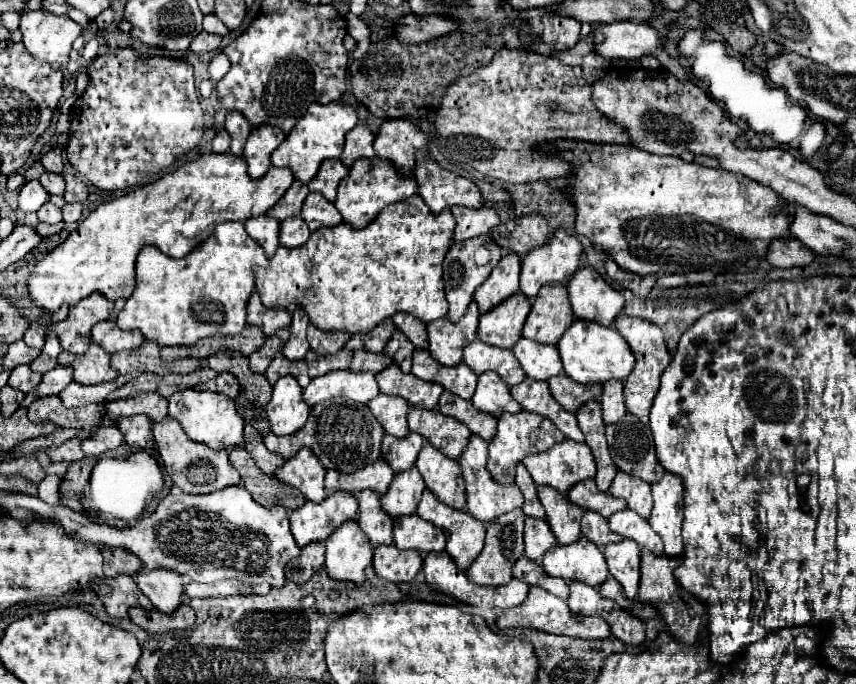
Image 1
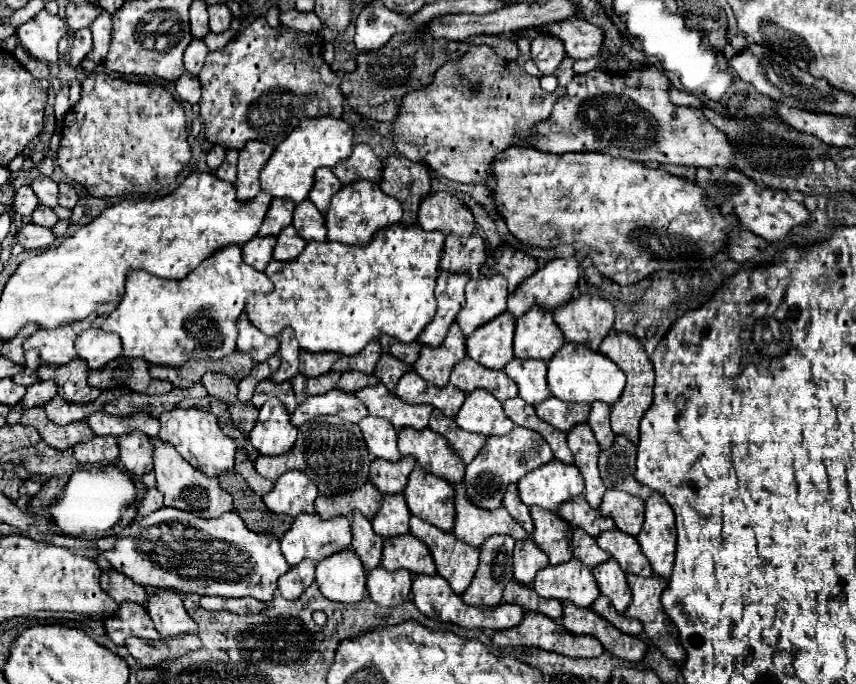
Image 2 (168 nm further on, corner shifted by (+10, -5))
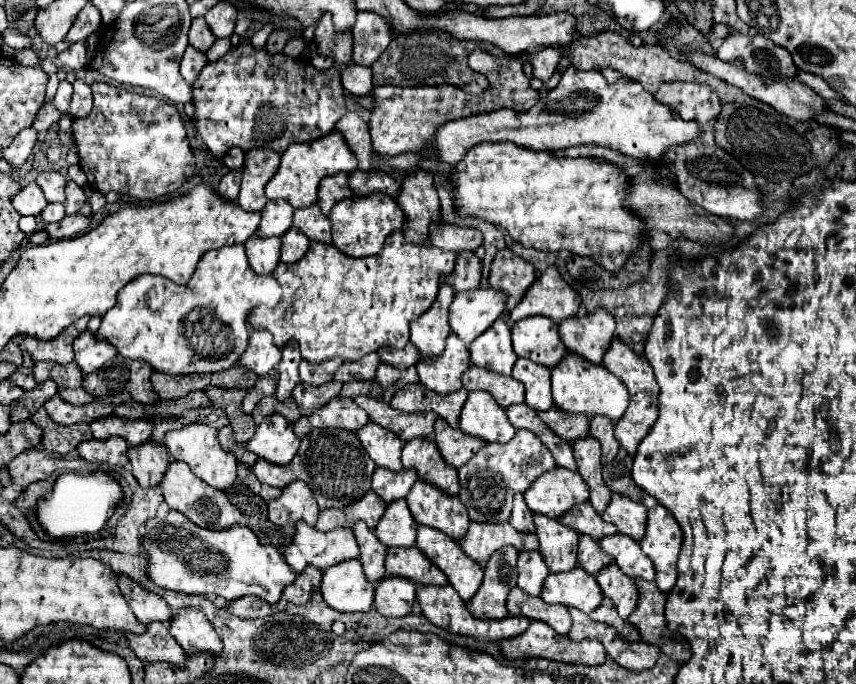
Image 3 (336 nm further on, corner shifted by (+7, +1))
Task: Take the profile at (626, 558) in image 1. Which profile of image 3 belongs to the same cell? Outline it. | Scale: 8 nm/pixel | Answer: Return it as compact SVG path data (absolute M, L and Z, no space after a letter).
M611 563L611 567L605 567L603 571L599 571L599 575L595 579L597 579L603 595L607 595L615 603L619 617L627 619L629 613L637 605L635 581L627 579L627 575L623 575L623 571L619 571L619 567L615 567L615 563Z

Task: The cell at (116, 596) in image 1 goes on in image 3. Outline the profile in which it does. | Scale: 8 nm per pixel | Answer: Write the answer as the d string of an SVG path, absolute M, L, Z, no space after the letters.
M149 623L143 635L125 635L129 647L141 661L169 661L173 665L183 665L187 655L169 635L167 623Z

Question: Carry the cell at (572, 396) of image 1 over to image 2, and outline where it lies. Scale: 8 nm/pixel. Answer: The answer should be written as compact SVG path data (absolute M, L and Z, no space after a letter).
M548 397L536 407L536 415L542 421L564 433L568 433L578 423L586 423L588 413L590 405L564 405L564 401L556 401L556 397Z

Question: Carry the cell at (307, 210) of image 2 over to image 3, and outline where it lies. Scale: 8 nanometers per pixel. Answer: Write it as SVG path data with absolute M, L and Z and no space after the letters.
M319 205L299 207L299 211L293 215L293 225L301 229L311 241L331 243L331 221L321 213Z

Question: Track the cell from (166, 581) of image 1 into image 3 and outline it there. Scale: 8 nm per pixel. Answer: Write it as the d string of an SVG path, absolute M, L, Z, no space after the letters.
M181 607L173 613L169 623L171 635L177 639L177 643L185 649L187 655L209 651L213 655L219 655L221 641L205 617L205 613L197 607Z

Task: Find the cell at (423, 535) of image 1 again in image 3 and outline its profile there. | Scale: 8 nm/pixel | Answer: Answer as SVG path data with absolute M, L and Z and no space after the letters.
M389 547L385 559L387 575L401 575L421 585L447 585L447 577L421 551L413 547Z

